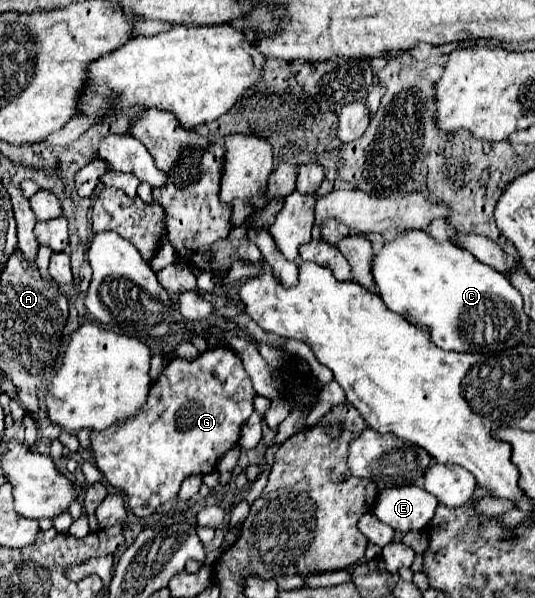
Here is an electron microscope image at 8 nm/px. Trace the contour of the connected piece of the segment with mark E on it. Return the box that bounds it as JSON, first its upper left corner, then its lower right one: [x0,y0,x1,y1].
[372,485,438,533]

